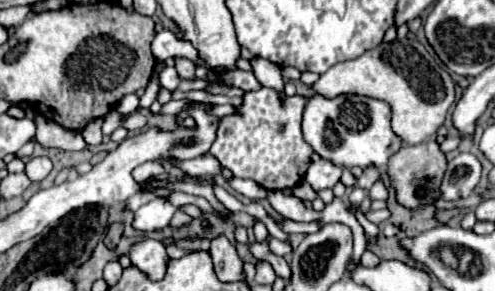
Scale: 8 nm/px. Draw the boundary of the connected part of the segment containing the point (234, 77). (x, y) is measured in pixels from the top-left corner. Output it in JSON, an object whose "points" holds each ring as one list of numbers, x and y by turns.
{"points":[[215,70,213,74,219,76,219,78,223,78,223,82,227,82,229,86,241,88,241,90,245,90,245,92,249,92,249,90,259,90,259,88,261,88,261,84,257,82,257,78,255,78,251,72,243,72,243,70,227,70,227,72]]}

